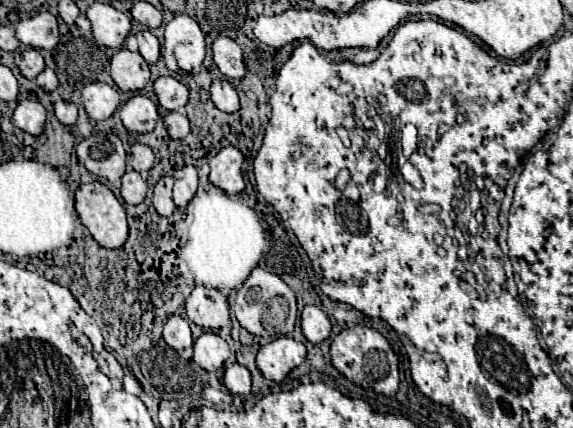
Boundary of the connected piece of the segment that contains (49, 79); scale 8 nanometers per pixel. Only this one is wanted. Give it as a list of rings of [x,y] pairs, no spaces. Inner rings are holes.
[[[44,69],[38,77],[36,77],[36,85],[40,87],[40,89],[44,89],[44,91],[54,91],[56,87],[58,87],[58,77],[56,77],[56,73],[52,71],[52,69]]]

